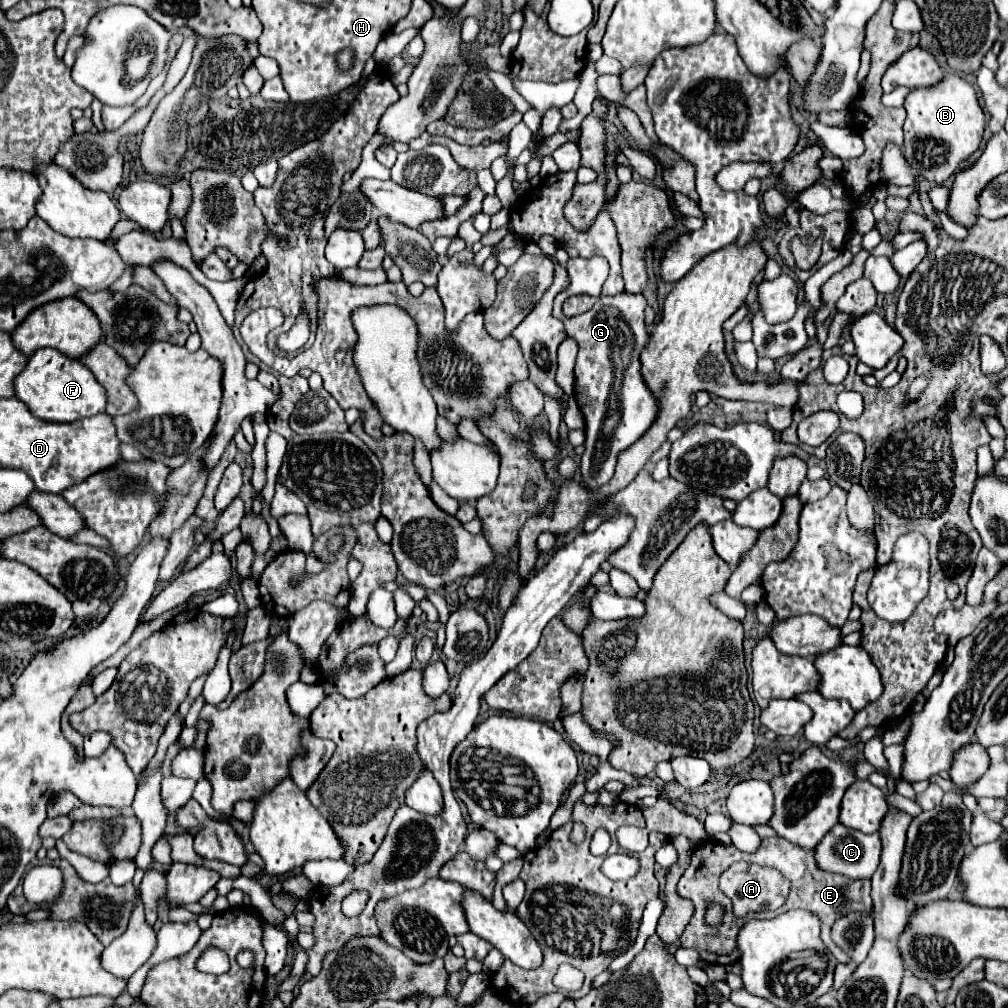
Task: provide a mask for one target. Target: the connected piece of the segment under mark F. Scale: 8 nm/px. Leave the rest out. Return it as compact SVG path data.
M56 349L36 351L28 367L14 379L16 397L24 401L30 411L42 421L72 423L84 417L92 417L106 411L106 389L96 381L90 369L76 359L64 357Z

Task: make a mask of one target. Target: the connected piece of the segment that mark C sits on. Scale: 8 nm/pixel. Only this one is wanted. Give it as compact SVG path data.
M838 823L816 847L816 859L820 869L824 871L834 871L834 873L842 873L846 877L860 877L860 879L870 879L872 873L876 871L876 865L880 861L880 851L882 851L882 843L880 843L880 833L872 833L866 835L862 831L850 829L842 823Z

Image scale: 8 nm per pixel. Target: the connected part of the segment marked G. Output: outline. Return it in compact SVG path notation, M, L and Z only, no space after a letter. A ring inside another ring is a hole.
M602 257L594 259L574 259L568 263L570 287L562 291L554 301L554 315L564 323L568 337L578 343L578 357L576 357L576 403L586 421L586 451L582 453L580 473L582 483L596 491L606 485L614 475L616 457L628 445L632 445L656 419L658 407L656 397L646 389L644 379L640 377L640 351L648 341L646 325L644 325L644 295L614 295L602 299L586 313L576 317L566 317L562 313L564 299L578 295L578 293L600 293L602 285L608 277L608 263ZM594 263L600 263L598 267Z

